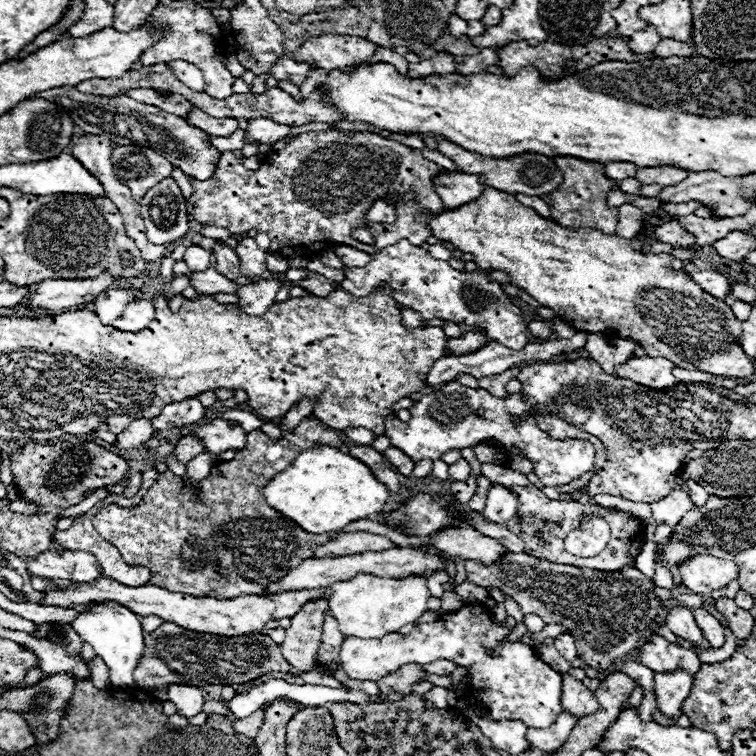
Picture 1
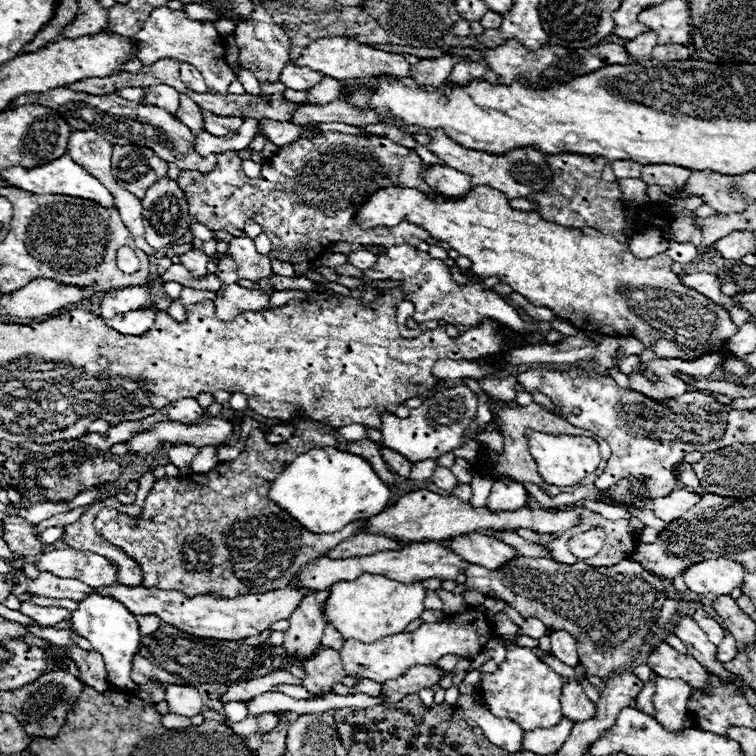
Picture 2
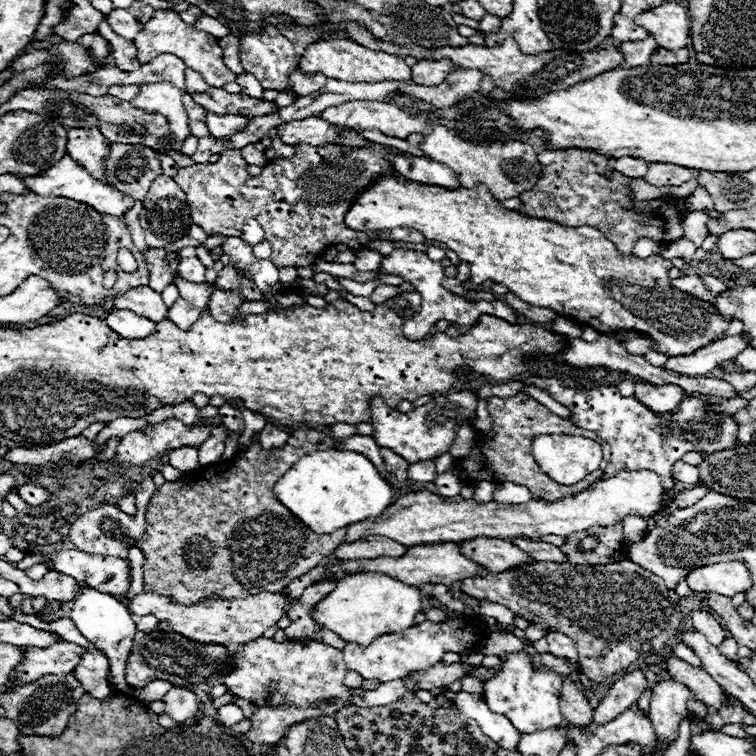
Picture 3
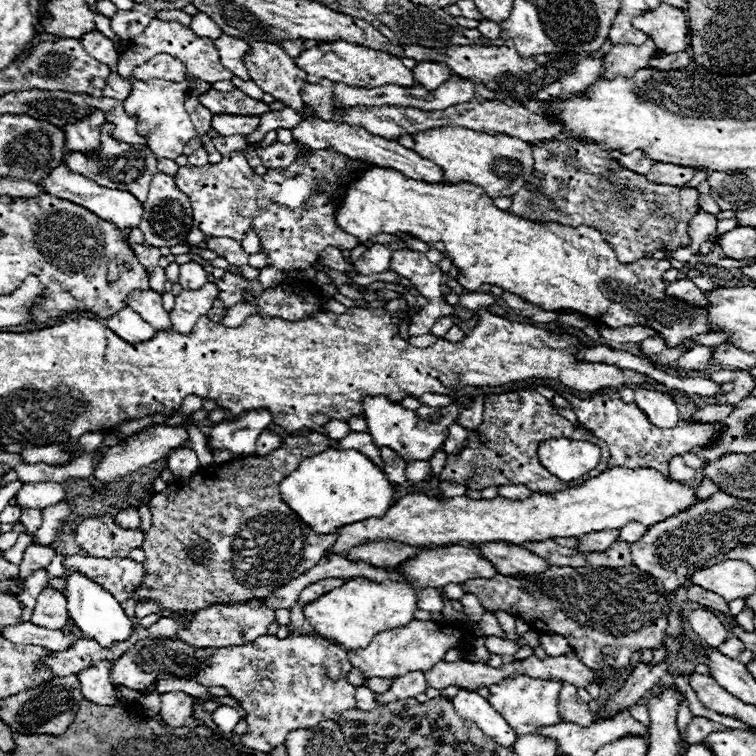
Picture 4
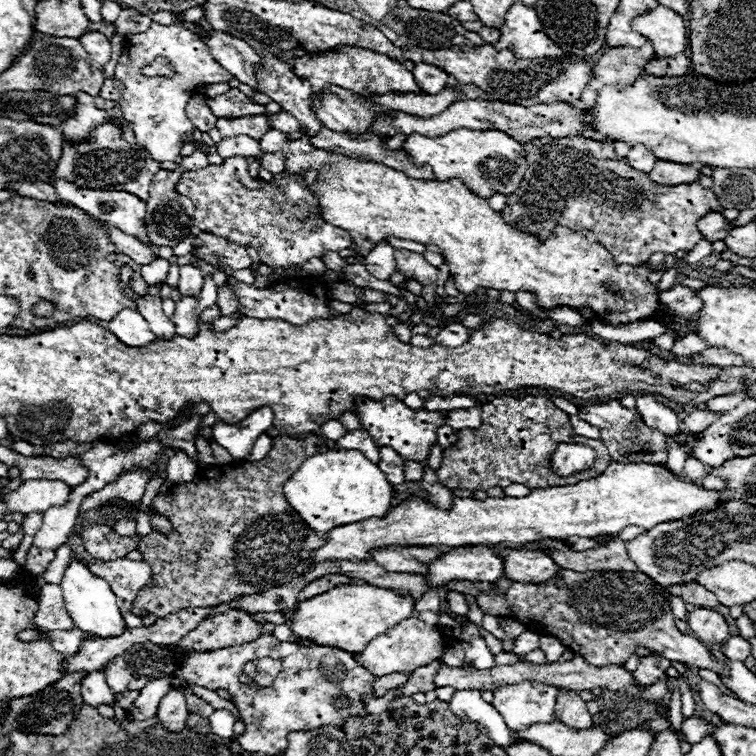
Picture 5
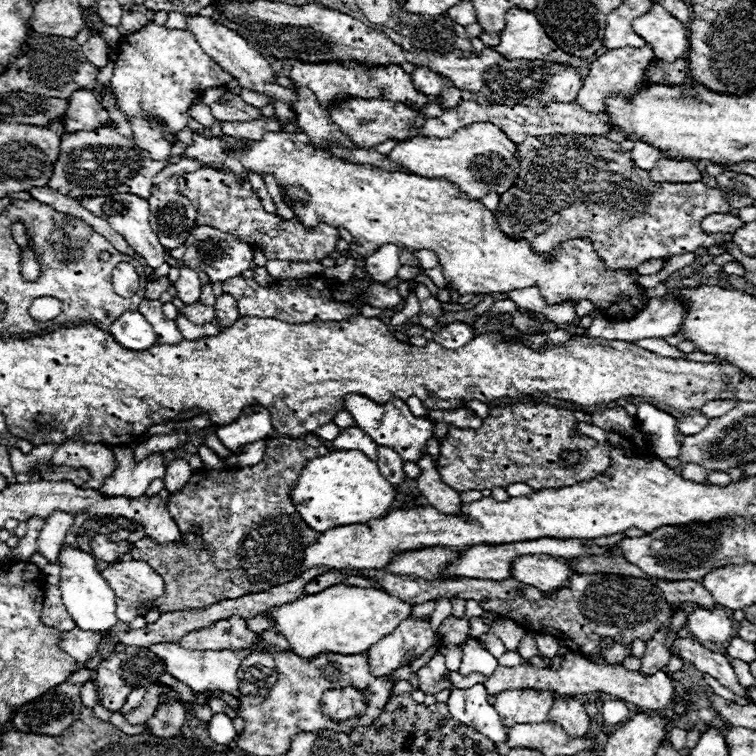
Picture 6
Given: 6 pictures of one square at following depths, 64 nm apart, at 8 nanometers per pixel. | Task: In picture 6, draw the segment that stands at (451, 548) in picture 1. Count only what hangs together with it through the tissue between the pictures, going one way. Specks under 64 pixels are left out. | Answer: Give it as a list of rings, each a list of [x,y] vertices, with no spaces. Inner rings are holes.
[[[524,554],[514,558],[510,576],[542,592],[550,592],[552,588],[564,588],[572,572],[574,570],[568,564],[562,564],[560,558],[548,554]]]

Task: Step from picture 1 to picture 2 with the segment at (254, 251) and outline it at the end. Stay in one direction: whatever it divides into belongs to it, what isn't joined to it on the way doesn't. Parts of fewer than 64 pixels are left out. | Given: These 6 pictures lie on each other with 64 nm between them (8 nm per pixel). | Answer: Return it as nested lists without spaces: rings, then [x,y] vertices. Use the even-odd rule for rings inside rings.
[[[234,238],[228,248],[230,256],[234,256],[234,262],[238,264],[238,276],[244,280],[258,282],[262,278],[270,278],[272,268],[270,268],[270,258],[260,254],[256,250],[254,240],[250,238]]]

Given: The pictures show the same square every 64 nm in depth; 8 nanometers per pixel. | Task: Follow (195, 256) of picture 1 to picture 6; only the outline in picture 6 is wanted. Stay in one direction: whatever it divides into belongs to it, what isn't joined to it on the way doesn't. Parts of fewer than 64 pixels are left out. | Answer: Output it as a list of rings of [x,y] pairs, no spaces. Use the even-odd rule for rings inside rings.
[[[188,266],[180,268],[180,278],[174,282],[174,290],[176,296],[184,302],[184,304],[192,304],[198,302],[200,298],[200,288],[202,288],[202,280],[198,276],[198,272],[194,272]]]

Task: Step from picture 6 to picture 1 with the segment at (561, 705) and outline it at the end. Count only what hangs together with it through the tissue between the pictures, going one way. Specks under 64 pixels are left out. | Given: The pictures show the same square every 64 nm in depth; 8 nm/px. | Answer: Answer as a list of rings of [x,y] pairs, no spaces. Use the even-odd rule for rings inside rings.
[[[570,674],[562,676],[562,708],[574,716],[588,716],[594,714],[600,704],[596,696],[576,678]]]

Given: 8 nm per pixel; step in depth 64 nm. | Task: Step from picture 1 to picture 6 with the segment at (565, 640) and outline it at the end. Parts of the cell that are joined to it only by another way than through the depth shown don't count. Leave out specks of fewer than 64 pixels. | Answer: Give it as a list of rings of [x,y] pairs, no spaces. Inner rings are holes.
[[[536,636],[536,644],[538,644],[538,650],[544,658],[556,658],[558,656],[558,650],[560,650],[560,644],[558,640],[554,640],[552,636]]]

